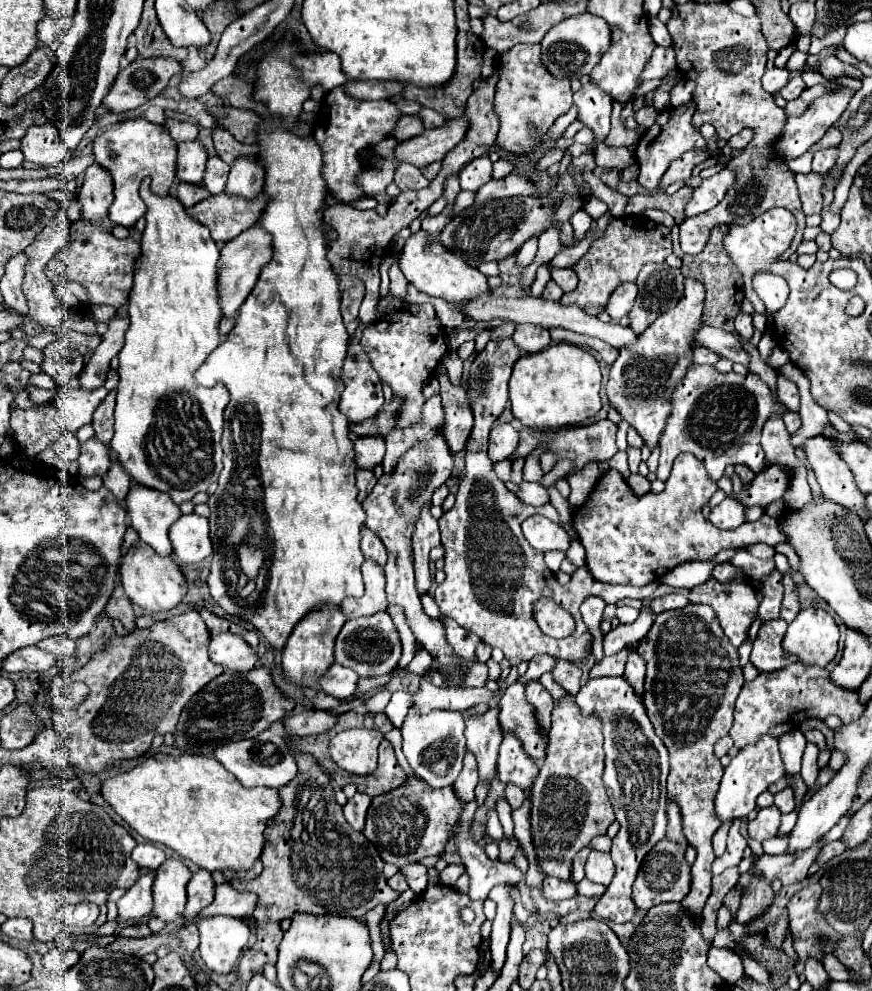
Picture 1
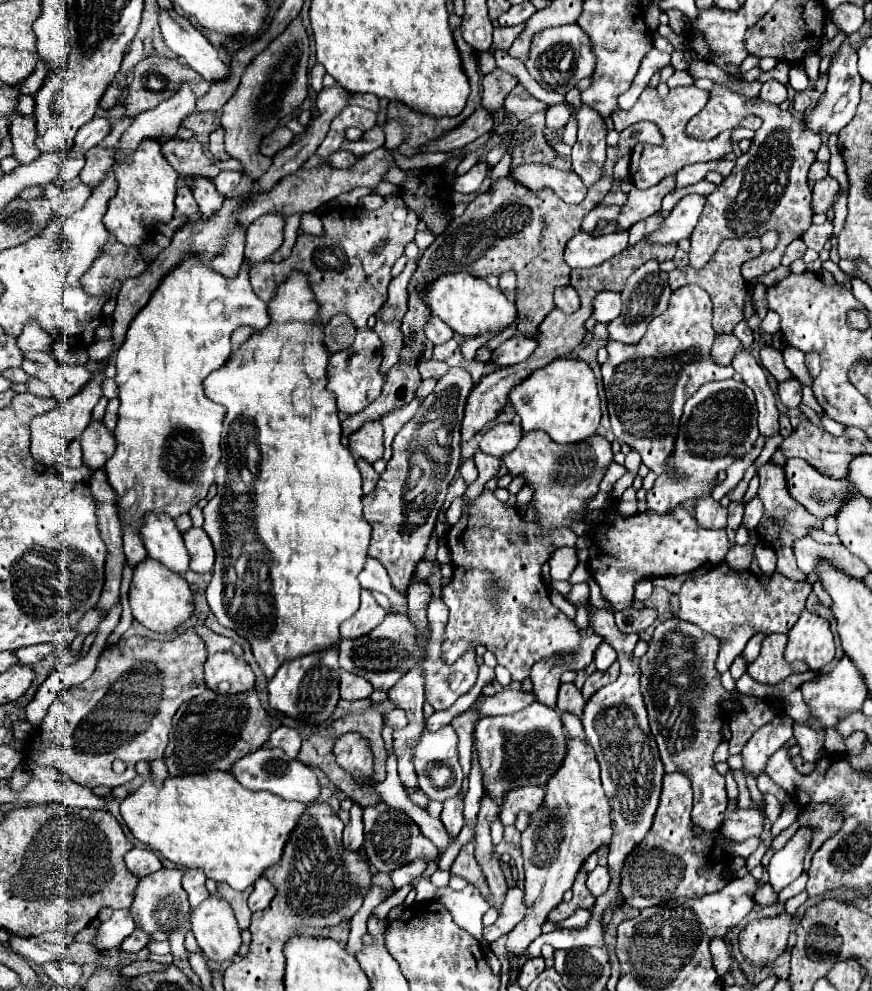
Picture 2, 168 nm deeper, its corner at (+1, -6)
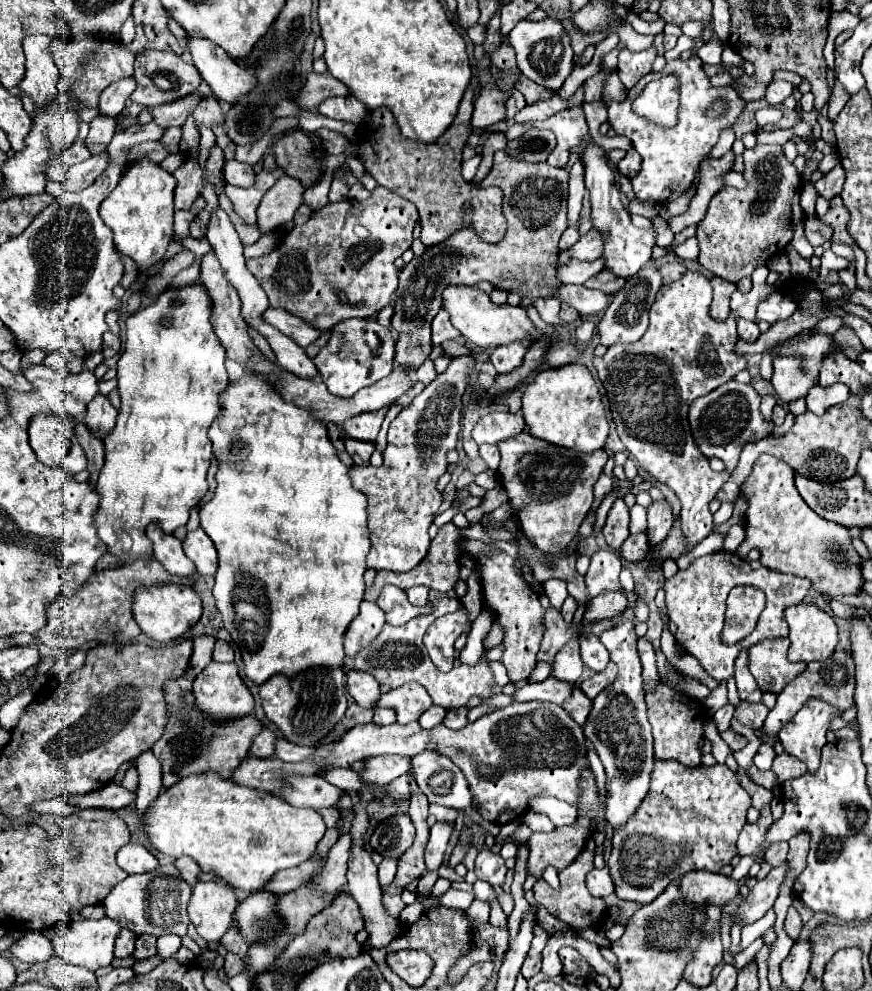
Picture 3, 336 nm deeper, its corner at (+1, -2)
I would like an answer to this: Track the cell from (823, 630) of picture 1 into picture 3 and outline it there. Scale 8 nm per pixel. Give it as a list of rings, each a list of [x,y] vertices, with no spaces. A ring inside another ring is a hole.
[[[793,605],[785,611],[789,623],[789,661],[825,661],[837,647],[837,625],[815,605]]]

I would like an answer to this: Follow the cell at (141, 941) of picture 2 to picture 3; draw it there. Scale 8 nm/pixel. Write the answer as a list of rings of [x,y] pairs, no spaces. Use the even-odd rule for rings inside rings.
[[[121,929],[119,931],[119,937],[115,941],[115,957],[117,959],[123,959],[123,957],[129,957],[135,949],[135,933],[131,933],[129,929]]]

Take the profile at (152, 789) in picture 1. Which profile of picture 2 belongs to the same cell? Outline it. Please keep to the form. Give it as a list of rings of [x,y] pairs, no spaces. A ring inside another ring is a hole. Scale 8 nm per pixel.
[[[207,771],[179,777],[167,775],[163,779],[163,787],[157,787],[157,783],[149,779],[121,801],[121,817],[135,839],[153,847],[153,851],[173,861],[175,865],[185,869],[203,869],[207,877],[225,881],[237,891],[247,889],[267,867],[281,859],[285,841],[295,829],[303,811],[305,805],[299,801],[285,801],[271,791],[245,789],[229,771]]]

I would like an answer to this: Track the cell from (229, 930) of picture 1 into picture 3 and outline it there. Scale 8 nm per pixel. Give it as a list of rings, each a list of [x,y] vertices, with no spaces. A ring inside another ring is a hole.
[[[199,881],[193,887],[187,913],[197,933],[205,941],[217,943],[227,933],[235,907],[237,895],[225,881]]]

